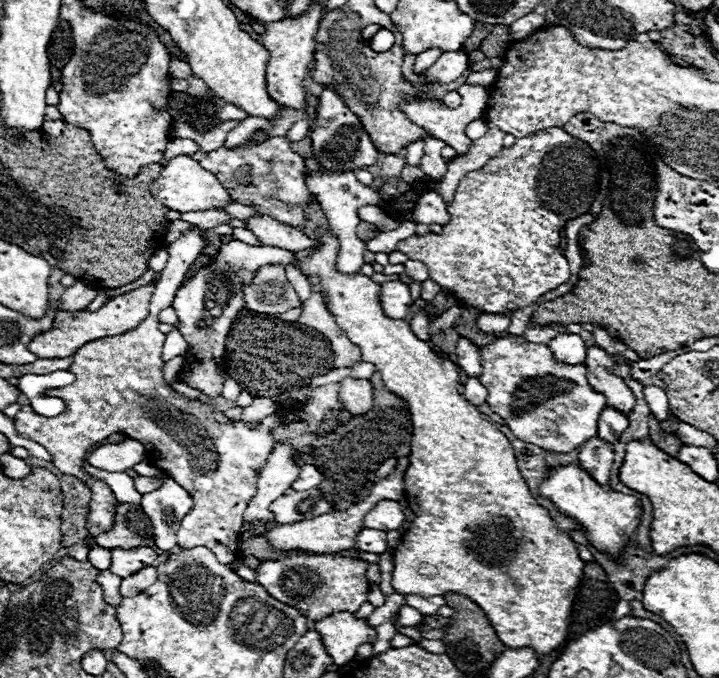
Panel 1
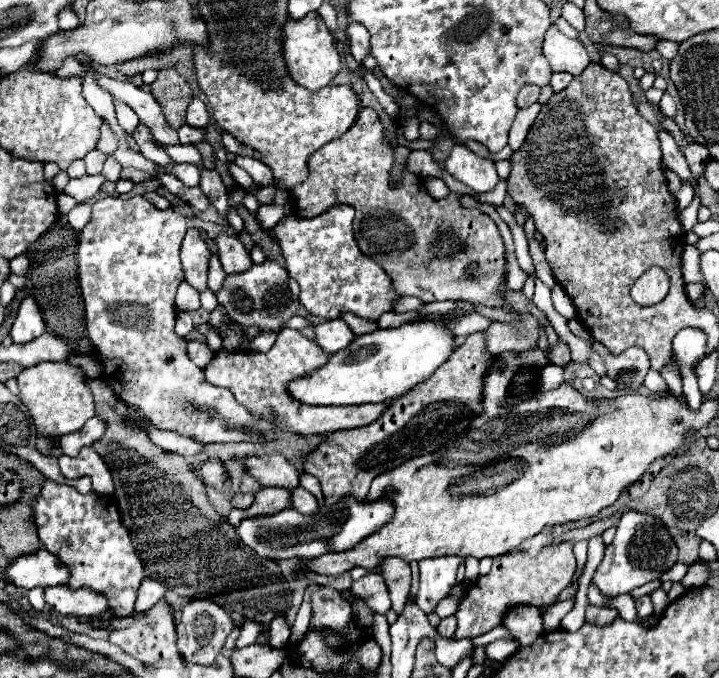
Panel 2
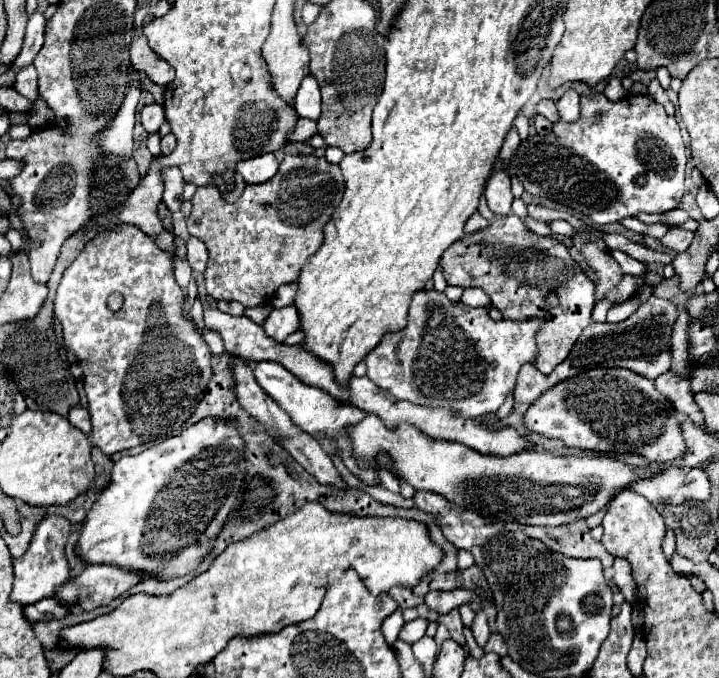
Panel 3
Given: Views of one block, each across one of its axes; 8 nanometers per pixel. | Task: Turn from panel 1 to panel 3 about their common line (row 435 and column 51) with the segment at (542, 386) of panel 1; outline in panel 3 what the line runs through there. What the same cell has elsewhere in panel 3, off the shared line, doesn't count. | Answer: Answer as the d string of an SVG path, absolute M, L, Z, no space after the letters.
M46 514L36 524L28 550L20 558L14 558L14 562L12 562L12 566L14 566L14 588L10 594L12 602L24 604L24 606L34 604L42 598L54 596L58 592L58 588L62 588L66 582L72 580L72 568L64 554L64 546L68 542L68 538L70 538L70 522L62 516Z

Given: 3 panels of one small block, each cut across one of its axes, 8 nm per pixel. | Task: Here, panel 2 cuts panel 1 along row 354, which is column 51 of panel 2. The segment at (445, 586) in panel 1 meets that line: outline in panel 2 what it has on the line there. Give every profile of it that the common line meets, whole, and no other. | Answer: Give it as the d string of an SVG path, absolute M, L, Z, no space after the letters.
M38 362L32 368L24 368L18 374L20 400L30 410L36 430L50 440L58 440L64 434L78 432L86 420L94 416L92 392L84 384L84 372L68 362Z

